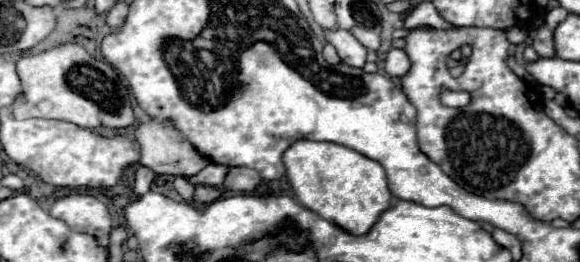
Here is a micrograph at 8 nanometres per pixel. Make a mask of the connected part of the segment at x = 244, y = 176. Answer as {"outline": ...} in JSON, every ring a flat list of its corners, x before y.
{"outline":[[233,167,229,169,229,175,223,187,235,193,251,193,259,183,261,183,261,177,257,171,245,169,245,167]]}

